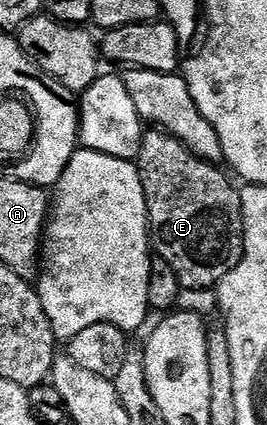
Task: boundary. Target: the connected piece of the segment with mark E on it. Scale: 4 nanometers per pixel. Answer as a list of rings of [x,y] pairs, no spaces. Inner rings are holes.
[[[158,128],[148,129],[142,135],[137,167],[141,184],[144,185],[150,245],[154,253],[163,257],[173,268],[184,291],[218,287],[219,281],[233,268],[237,268],[243,258],[243,205],[237,186],[219,171],[220,167],[216,163],[193,156],[193,152],[189,152],[181,140]]]

